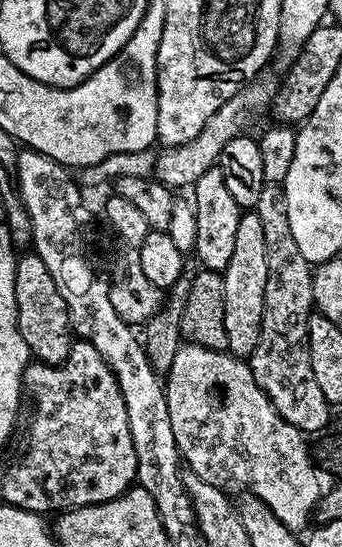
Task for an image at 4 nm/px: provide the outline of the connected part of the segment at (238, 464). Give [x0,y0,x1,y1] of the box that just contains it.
[164,344,322,531]

